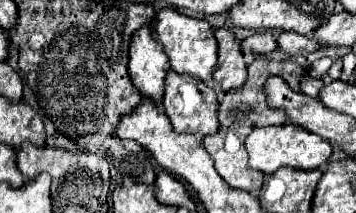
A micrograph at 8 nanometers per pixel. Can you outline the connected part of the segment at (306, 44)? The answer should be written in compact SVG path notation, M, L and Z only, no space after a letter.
M281 32L277 36L277 46L281 52L285 52L287 56L305 56L317 48L321 48L319 44L315 44L309 36L301 36L297 32Z

